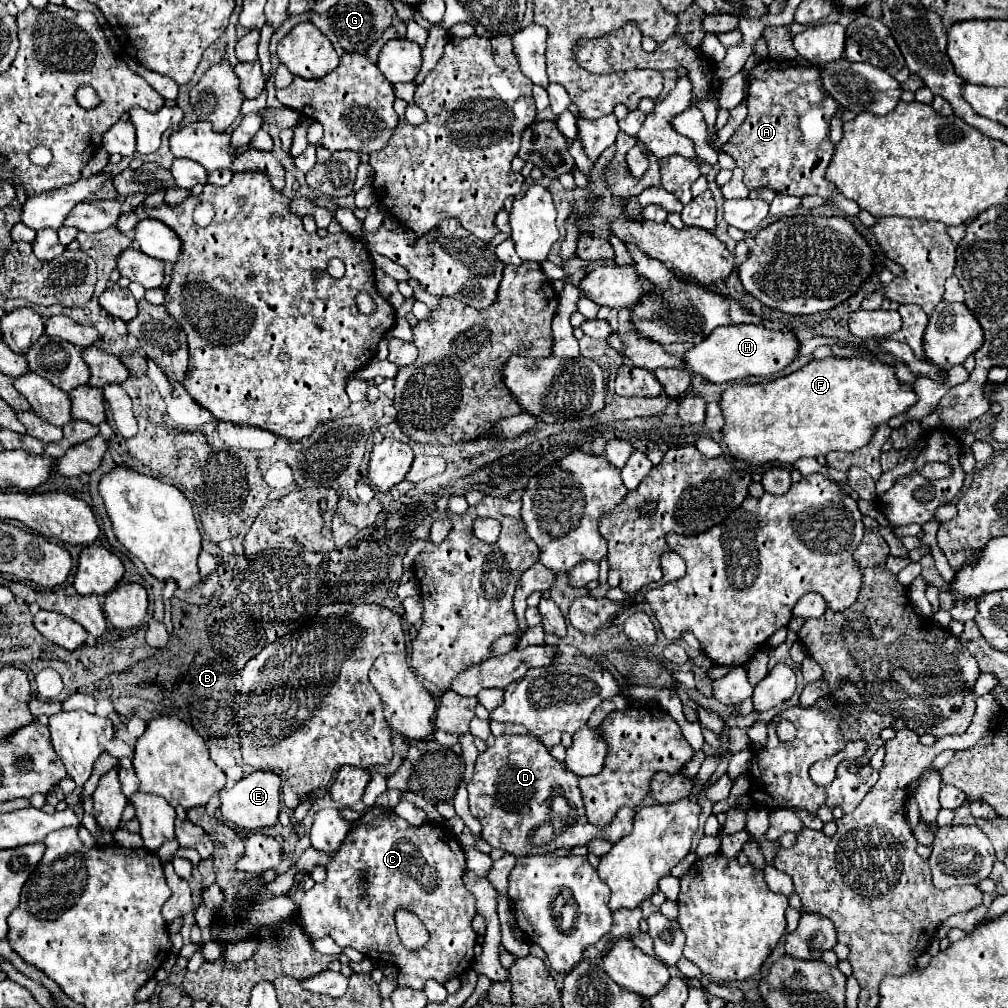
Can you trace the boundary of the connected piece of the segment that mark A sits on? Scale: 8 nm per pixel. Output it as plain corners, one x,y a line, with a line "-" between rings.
763,58
751,70
751,100
747,100
747,108
749,108
749,114
747,114
745,122
723,146
723,150
735,158
737,166
745,170
745,184
751,190
765,186
775,192
783,192
783,194
791,194
791,196
799,196
799,198
809,196
809,194
829,198
835,192
835,186
825,178
825,170
831,162
831,154
833,154
835,146
829,140
829,136
823,136
823,138
805,136
799,128
801,126
799,118
811,110
819,110
823,114
825,122
829,122
833,118
833,114
839,110
839,106
835,106
833,98
827,94
827,90
821,84
821,66
815,66
809,62
793,62
787,66
785,60

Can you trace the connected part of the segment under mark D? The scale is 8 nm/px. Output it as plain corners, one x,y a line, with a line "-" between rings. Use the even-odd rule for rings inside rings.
531,734
497,736
493,744
477,756
473,778
467,784
471,814
481,822
481,836
491,848
501,848
517,858
549,854
557,848
585,846
593,838
617,842
629,834
633,828
633,810
627,806
619,808
607,826
587,822
579,780
581,776
567,770
565,762
555,760

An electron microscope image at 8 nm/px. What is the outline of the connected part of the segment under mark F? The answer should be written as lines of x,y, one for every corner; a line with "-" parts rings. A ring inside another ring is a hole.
867,358
811,360
797,372
771,380
767,384
733,384
723,392
719,402
725,416
723,440
729,446
731,454
747,464
793,464
799,458
811,456
811,446
819,446
819,450
815,450
815,456
827,454
831,450
859,450
871,440
879,424
887,424
891,418
907,412
913,404
917,404
915,390
911,386
903,386
897,380
893,366

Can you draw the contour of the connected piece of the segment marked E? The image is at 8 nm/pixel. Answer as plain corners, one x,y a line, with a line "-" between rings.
257,770
241,778
231,790
221,790
221,814
235,826
247,828
247,830
257,830
265,826
275,826
277,824
277,814
279,814
279,784
281,778
273,772

